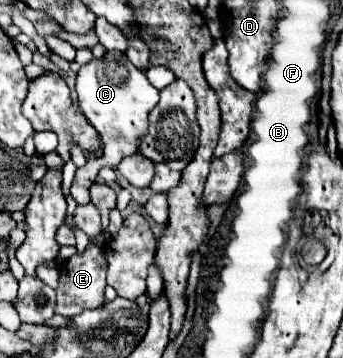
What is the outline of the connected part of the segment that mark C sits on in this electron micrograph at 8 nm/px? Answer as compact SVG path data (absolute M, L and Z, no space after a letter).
M107 51L101 61L93 59L91 63L79 69L77 95L83 115L97 129L103 143L103 155L95 161L89 161L89 167L83 165L78 168L71 185L71 195L77 201L77 205L87 205L87 187L95 181L99 169L113 168L121 161L121 157L139 151L141 139L147 135L147 115L151 107L155 107L155 103L159 101L159 89L155 89L149 83L145 73L137 71L137 67L127 59L127 55L119 55L119 51Z

